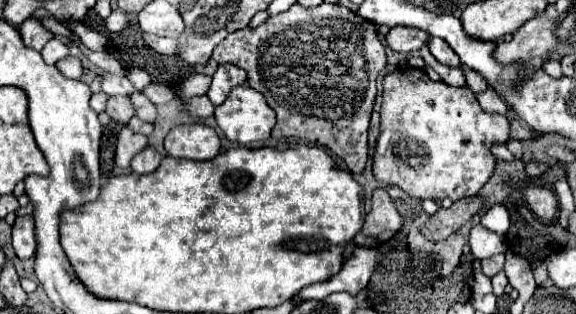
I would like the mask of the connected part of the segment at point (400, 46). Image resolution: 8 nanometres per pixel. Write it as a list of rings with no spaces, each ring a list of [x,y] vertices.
[[[405,26],[391,28],[389,34],[385,36],[387,44],[395,52],[415,52],[415,50],[419,50],[425,44],[427,38],[429,38],[427,32],[415,30],[415,28],[405,28]]]

